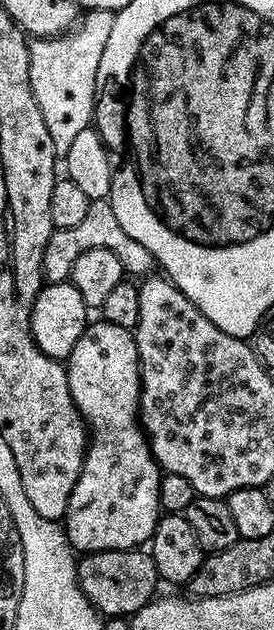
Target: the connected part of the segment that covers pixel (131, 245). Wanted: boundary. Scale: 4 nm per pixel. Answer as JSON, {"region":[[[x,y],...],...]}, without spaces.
{"region":[[[95,198],[90,201],[87,216],[83,216],[80,224],[75,224],[71,228],[54,228],[51,232],[47,248],[43,252],[42,279],[46,283],[68,282],[75,260],[79,260],[83,252],[91,252],[91,248],[107,248],[107,252],[115,252],[115,256],[119,256],[119,264],[123,264],[125,273],[129,276],[148,275],[152,271],[149,269],[154,269],[155,266],[151,252],[147,252],[147,248],[143,248],[139,240],[134,240],[133,237],[127,236],[127,232],[123,232],[119,220],[115,217],[115,208],[111,208],[109,199]]]}

